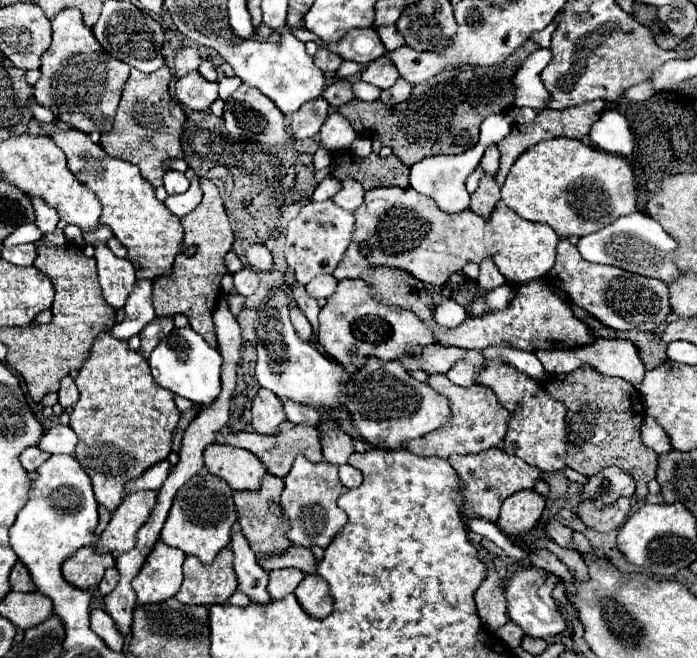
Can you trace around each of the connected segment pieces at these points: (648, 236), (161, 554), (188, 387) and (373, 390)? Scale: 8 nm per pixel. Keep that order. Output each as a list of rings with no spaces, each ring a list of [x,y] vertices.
[[[636,211],[632,215],[616,219],[612,225],[584,235],[578,241],[578,251],[586,261],[592,263],[604,263],[604,265],[614,265],[624,271],[644,275],[644,277],[654,277],[662,279],[664,283],[670,283],[680,271],[674,263],[674,251],[676,251],[676,239],[668,235],[660,223],[656,223],[650,215]]]
[[[158,539],[146,557],[144,567],[132,581],[138,605],[160,603],[174,597],[182,585],[184,559],[186,555],[180,549],[168,547]]]
[[[190,327],[174,329],[168,337],[160,341],[160,345],[150,355],[150,369],[154,381],[170,389],[174,395],[180,395],[196,405],[208,407],[220,395],[220,365],[222,357],[218,349],[212,349],[196,331]]]
[[[370,357],[368,363],[352,375],[348,411],[362,439],[386,449],[398,449],[404,441],[436,431],[452,419],[448,397],[436,393],[428,383],[420,383],[410,377],[400,361],[382,363],[374,357]]]

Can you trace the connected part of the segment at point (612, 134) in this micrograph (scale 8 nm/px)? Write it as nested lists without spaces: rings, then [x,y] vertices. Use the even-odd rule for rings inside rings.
[[[604,111],[596,125],[592,125],[590,139],[598,149],[622,157],[630,155],[634,149],[630,125],[626,117],[620,115],[618,111]]]

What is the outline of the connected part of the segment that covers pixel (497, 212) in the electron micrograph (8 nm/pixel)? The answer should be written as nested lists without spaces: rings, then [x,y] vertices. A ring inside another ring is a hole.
[[[380,187],[368,191],[364,203],[354,211],[354,217],[356,229],[352,243],[334,271],[338,281],[358,279],[372,267],[392,267],[408,271],[428,285],[442,287],[448,277],[462,271],[464,265],[480,263],[490,257],[506,281],[526,283],[544,277],[550,271],[560,241],[554,229],[518,217],[502,201],[496,203],[488,219],[470,209],[444,213],[430,197],[420,195],[412,187]]]

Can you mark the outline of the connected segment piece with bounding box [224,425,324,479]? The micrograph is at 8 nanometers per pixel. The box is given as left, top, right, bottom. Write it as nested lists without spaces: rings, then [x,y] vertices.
[[[296,425],[292,427],[290,431],[286,433],[278,433],[278,435],[260,435],[260,433],[230,433],[224,437],[224,443],[226,445],[232,445],[232,447],[242,447],[242,449],[248,449],[252,451],[266,467],[268,473],[276,475],[276,477],[286,477],[290,467],[292,467],[292,461],[296,455],[304,455],[306,459],[318,463],[324,459],[322,455],[322,445],[320,445],[320,433],[318,433],[318,427],[308,427],[308,425]]]

